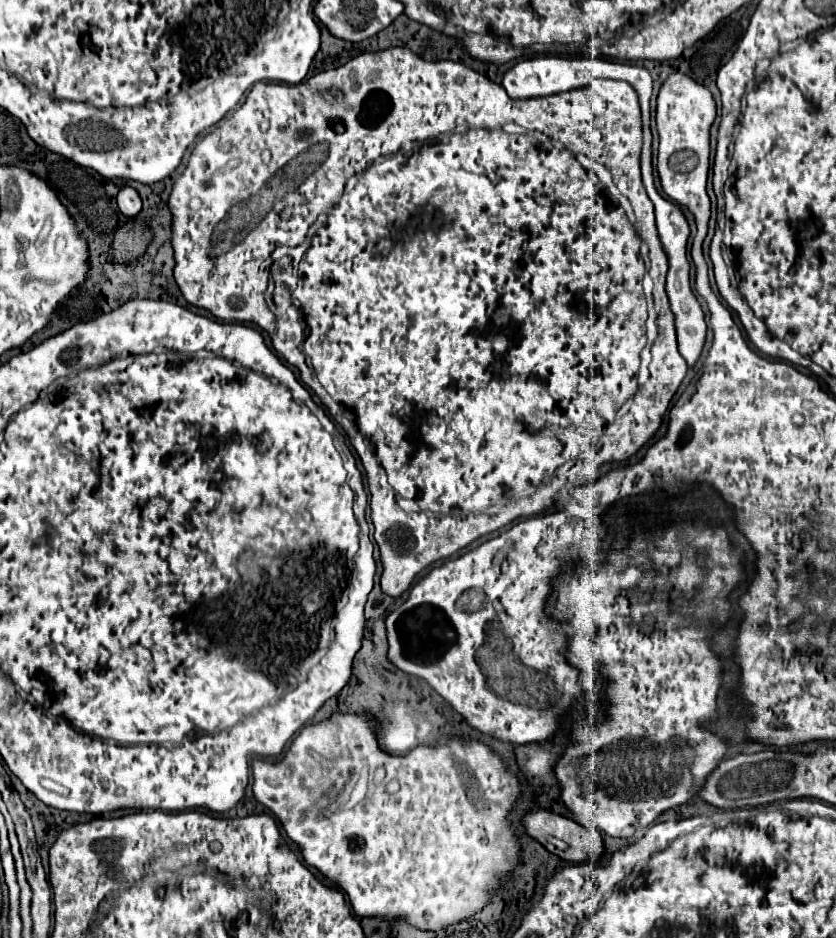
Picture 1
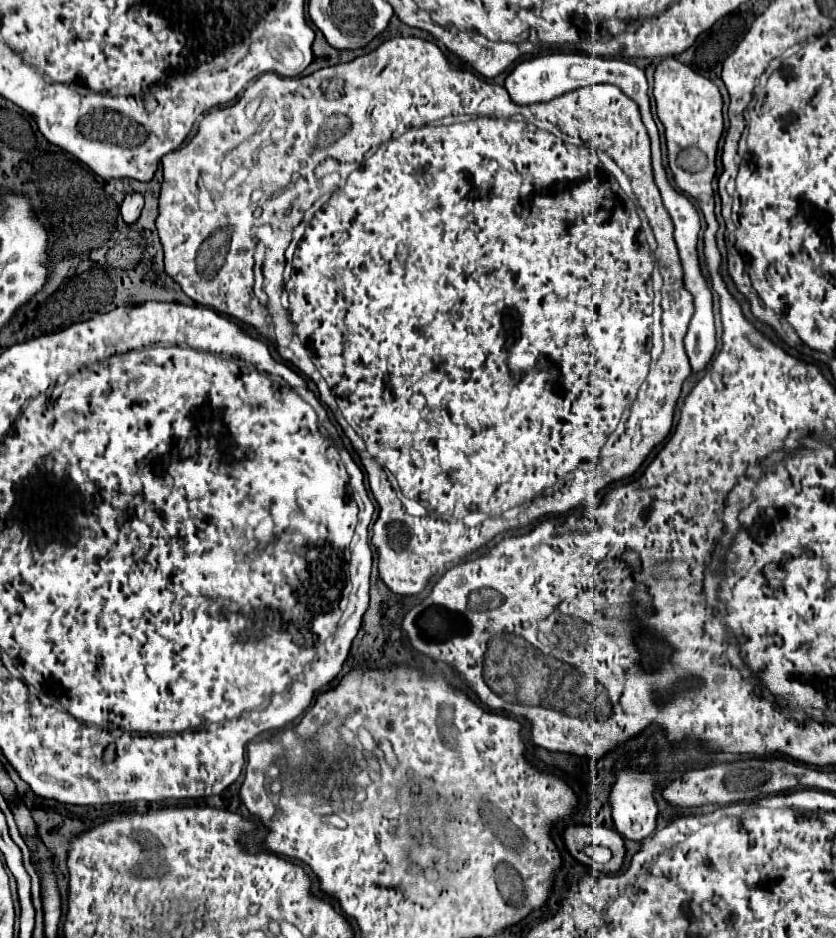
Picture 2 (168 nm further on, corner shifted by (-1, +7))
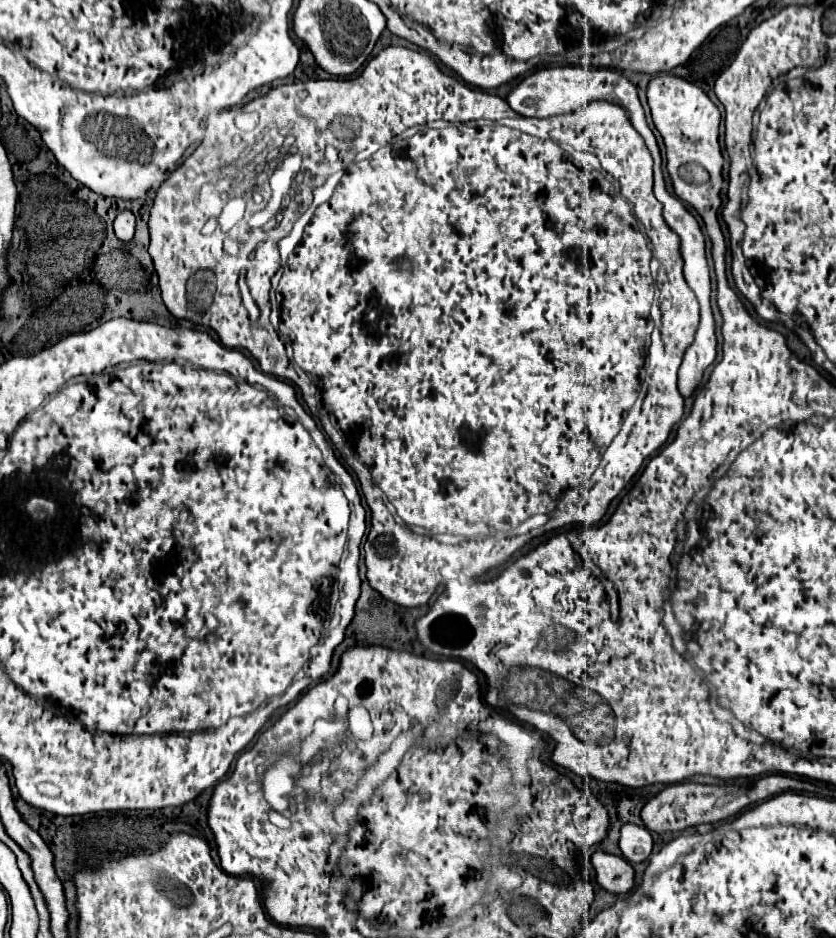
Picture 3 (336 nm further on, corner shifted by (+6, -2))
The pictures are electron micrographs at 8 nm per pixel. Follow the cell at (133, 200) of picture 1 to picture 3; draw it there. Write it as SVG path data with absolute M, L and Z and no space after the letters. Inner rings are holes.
M125 210L125 212L119 212L117 218L115 218L115 236L121 240L121 242L129 242L135 234L135 216L133 212Z

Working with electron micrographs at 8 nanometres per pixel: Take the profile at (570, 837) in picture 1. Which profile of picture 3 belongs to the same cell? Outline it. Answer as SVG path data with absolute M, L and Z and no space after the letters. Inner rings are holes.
M595 852L591 862L595 866L599 886L605 888L607 892L627 894L635 886L635 870L625 858L605 852Z

